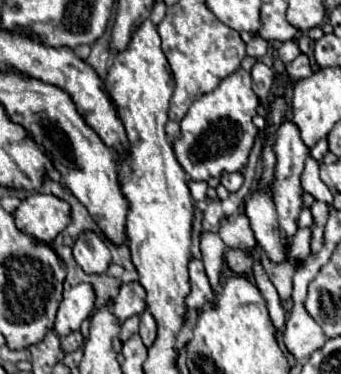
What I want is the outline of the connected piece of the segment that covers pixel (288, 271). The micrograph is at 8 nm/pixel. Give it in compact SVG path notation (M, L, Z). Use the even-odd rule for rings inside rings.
M255 247L255 257L261 259L265 271L269 273L269 279L273 281L273 285L277 287L277 291L281 295L281 301L289 299L291 297L291 289L293 289L291 277L295 273L295 263L285 261L285 263L281 263L281 267L273 267L273 263L269 263L269 259L265 259L265 255L261 255L261 249L259 247Z

